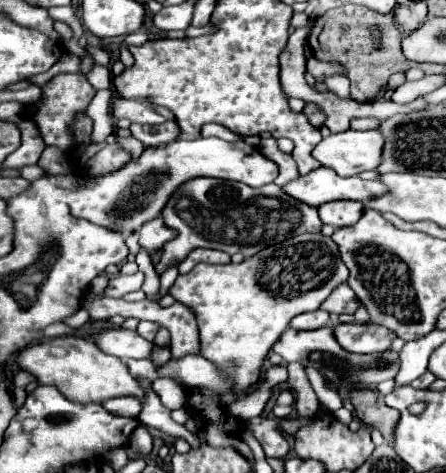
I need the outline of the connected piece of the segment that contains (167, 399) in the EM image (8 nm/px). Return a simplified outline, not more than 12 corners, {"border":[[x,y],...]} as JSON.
{"border":[[158,378],[153,390],[170,410],[185,408],[182,386],[172,379]]}

